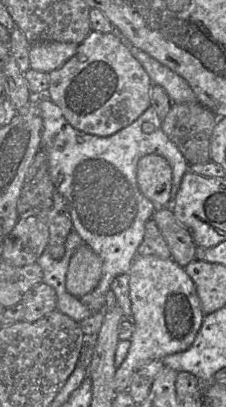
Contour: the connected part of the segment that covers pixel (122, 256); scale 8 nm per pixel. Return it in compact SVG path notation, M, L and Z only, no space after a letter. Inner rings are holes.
M46 95L39 96L38 105L43 119L41 148L48 155L50 178L68 205L73 229L82 243L88 245L102 260L98 285L79 299L92 313L104 311L105 296L111 282L116 276L129 273L144 237L145 224L157 208L138 187L136 168L139 159L147 154L164 157L172 169L172 182L181 182L189 164L160 128L161 121L152 106L114 134L97 136L70 125L61 109ZM147 121L154 126L150 133L144 133L141 128Z

